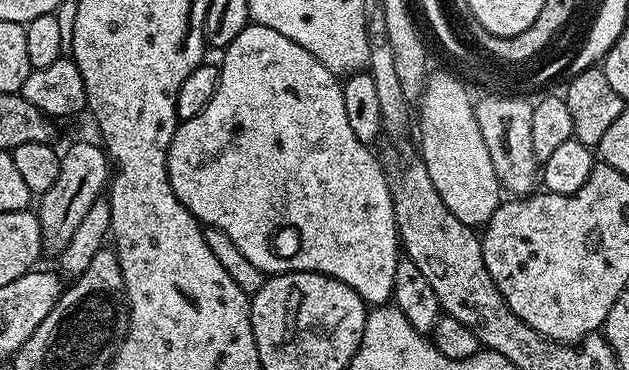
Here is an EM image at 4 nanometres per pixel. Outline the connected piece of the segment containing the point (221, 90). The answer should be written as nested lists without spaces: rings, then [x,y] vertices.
[[[249,24],[225,47],[222,54],[223,62],[220,61],[218,63],[219,83],[217,84],[217,92],[213,92],[213,100],[209,100],[209,104],[205,104],[205,108],[197,116],[180,121],[175,127],[175,135],[167,153],[167,171],[169,172],[169,180],[177,200],[181,204],[185,204],[185,208],[189,213],[204,227],[212,226],[221,232],[225,232],[225,236],[229,236],[229,240],[233,240],[233,244],[237,244],[237,248],[241,248],[242,254],[251,263],[257,264],[257,268],[261,268],[264,275],[292,274],[295,270],[324,274],[330,278],[341,280],[341,284],[349,284],[349,288],[353,288],[353,292],[357,292],[357,296],[361,296],[361,300],[367,303],[368,307],[374,308],[390,303],[393,298],[393,276],[397,276],[397,264],[401,257],[399,225],[395,222],[394,204],[391,199],[389,184],[386,183],[386,174],[380,162],[380,155],[376,151],[371,151],[372,147],[368,143],[357,140],[357,135],[353,133],[353,128],[349,125],[349,120],[345,113],[345,96],[343,95],[340,79],[333,72],[329,72],[329,68],[325,68],[325,64],[321,64],[321,60],[317,60],[317,56],[305,52],[305,48],[301,48],[301,44],[293,44],[293,40],[289,40],[289,36],[281,36],[281,32],[273,32],[273,28],[265,28],[264,26]]]

